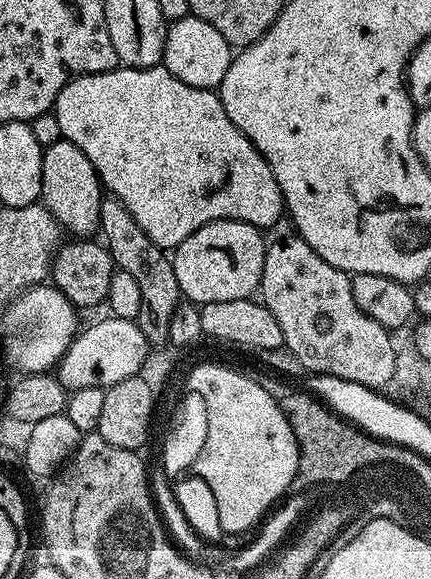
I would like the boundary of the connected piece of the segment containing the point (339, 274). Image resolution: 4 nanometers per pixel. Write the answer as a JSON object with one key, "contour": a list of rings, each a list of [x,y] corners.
{"contour":[[[300,236],[293,238],[277,238],[268,243],[263,260],[263,276],[259,287],[260,301],[279,320],[279,328],[283,328],[284,347],[299,356],[303,368],[310,375],[330,374],[342,380],[355,381],[356,384],[367,385],[380,391],[394,381],[397,372],[398,351],[393,350],[390,331],[383,328],[375,320],[371,320],[355,304],[351,296],[351,277],[339,268],[327,264],[311,244],[307,244]]]}

